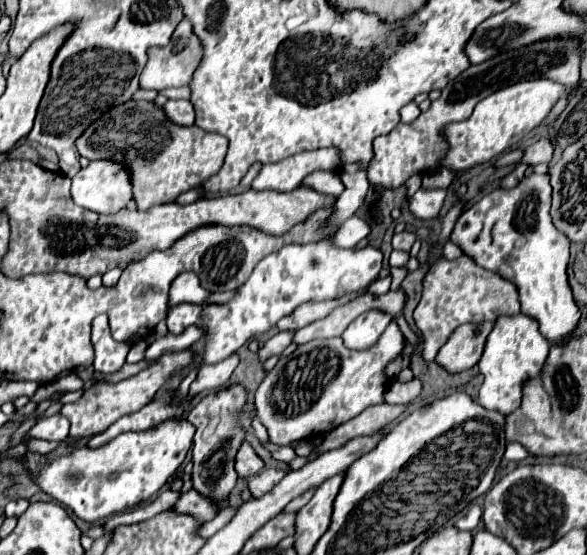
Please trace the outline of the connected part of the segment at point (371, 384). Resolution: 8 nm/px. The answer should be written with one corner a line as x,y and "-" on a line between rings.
392,319
378,343
370,349
354,351
340,337
332,337
304,343
292,355
282,357
256,391
258,419
266,425
270,441
276,445
292,445
300,439
324,435
360,415
366,407
384,403
384,393
392,383
386,367
398,359
402,349
404,337
398,321

